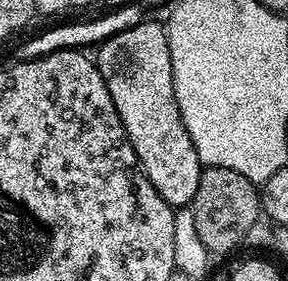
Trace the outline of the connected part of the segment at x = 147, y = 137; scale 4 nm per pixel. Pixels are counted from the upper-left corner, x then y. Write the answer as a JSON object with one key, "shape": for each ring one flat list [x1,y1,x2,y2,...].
{"shape":[[142,19,135,26,108,37,97,50,99,54,94,54,93,60,101,71,101,79,105,79,105,87,109,87,109,95,113,95,113,107,117,107,117,115,121,115,121,123,129,135,129,143,143,173,165,203,173,207,190,206,193,195,197,195,197,179,201,179,205,166,197,155,197,147,193,147,193,139,189,139,189,131,185,131,185,123,177,107,166,28,160,22,158,25,155,21]]}

